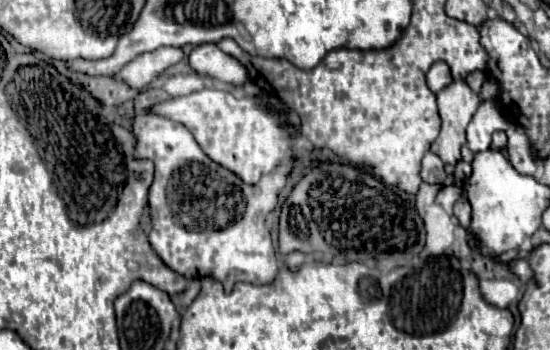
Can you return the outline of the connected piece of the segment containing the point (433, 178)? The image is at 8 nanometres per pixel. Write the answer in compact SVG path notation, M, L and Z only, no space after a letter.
M426 152L422 158L422 170L420 170L420 178L428 184L444 184L446 180L446 172L444 172L444 162L432 154Z

